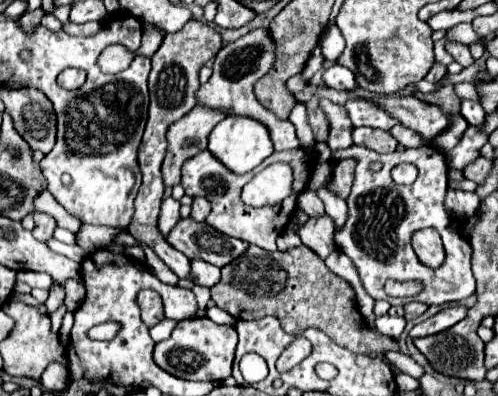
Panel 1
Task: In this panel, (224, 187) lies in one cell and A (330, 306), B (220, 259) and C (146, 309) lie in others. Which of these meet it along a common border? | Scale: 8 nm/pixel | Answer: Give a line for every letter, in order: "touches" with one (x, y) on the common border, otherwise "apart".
A: touches (262, 247)
B: touches (224, 233)
C: apart

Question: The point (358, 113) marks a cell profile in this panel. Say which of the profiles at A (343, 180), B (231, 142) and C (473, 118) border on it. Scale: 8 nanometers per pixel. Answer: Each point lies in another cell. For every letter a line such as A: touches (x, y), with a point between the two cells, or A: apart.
A: apart
B: apart
C: apart

